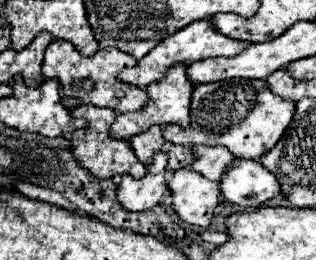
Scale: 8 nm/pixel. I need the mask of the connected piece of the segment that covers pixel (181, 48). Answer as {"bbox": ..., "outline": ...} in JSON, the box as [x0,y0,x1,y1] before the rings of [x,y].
{"bbox":[119,20,247,88],"outline":[[[199,20],[197,24],[189,24],[187,28],[177,32],[177,36],[167,36],[145,58],[141,58],[137,62],[137,66],[133,66],[125,72],[119,72],[119,78],[127,84],[147,88],[149,84],[161,80],[173,64],[191,64],[191,62],[197,62],[197,60],[203,60],[203,58],[215,58],[215,56],[235,56],[235,54],[241,54],[243,48],[247,48],[245,42],[233,40],[233,38],[221,34],[219,30],[215,30],[211,20]]]}

